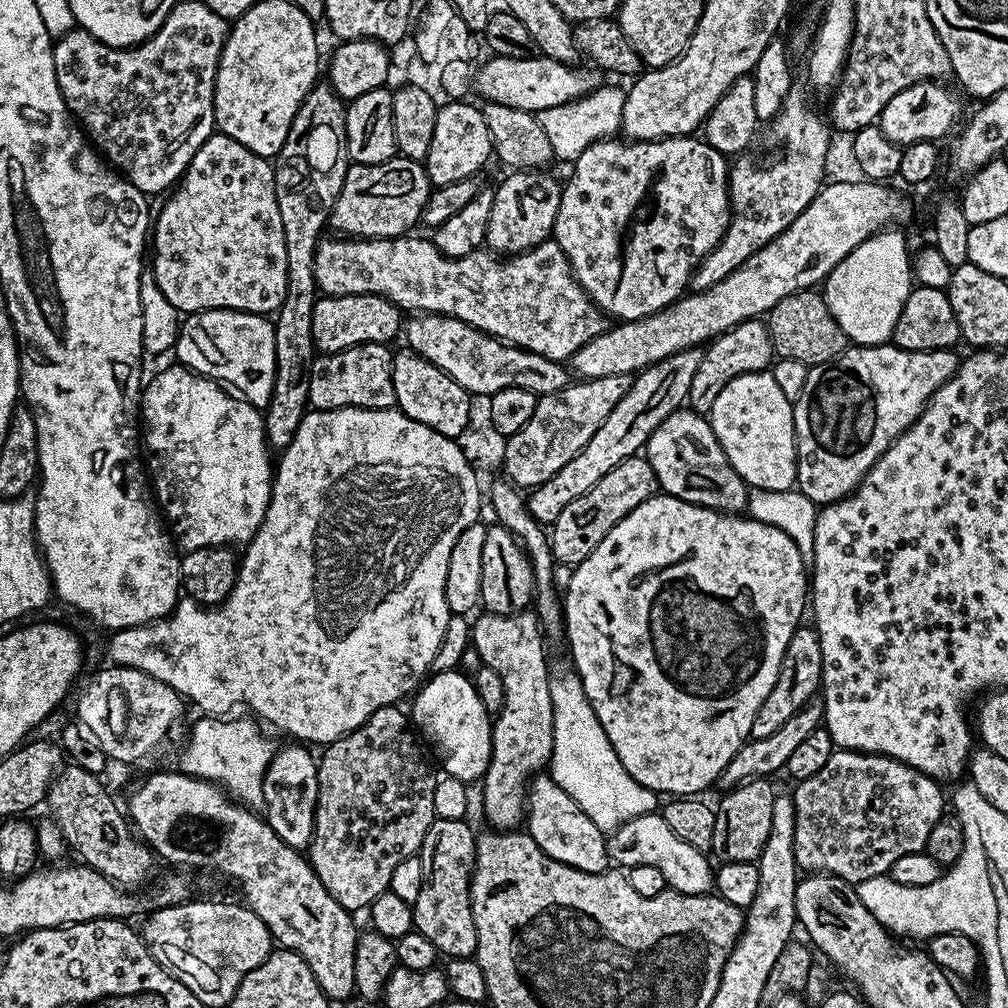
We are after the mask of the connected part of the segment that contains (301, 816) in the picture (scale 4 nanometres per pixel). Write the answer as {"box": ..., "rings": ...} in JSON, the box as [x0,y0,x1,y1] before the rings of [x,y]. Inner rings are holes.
{"box":[263,742,318,850],"rings":[[[288,742],[285,748],[277,747],[264,775],[263,819],[268,821],[270,830],[274,830],[274,834],[286,842],[286,846],[297,850],[307,849],[312,841],[318,802],[318,760],[307,750],[300,742]]]}

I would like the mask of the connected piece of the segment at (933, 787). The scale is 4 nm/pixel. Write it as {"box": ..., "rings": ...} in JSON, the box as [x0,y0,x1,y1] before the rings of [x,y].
{"box":[790,750,946,885],"rings":[[[834,750],[830,754],[830,759],[826,761],[826,766],[822,766],[818,774],[799,781],[795,787],[796,789],[791,789],[790,795],[794,802],[794,858],[797,869],[804,874],[825,872],[854,885],[861,884],[863,880],[869,880],[875,876],[891,873],[894,862],[898,862],[898,858],[906,858],[906,854],[925,851],[928,847],[930,830],[934,830],[934,826],[946,815],[946,792],[940,789],[943,787],[937,781],[926,774],[917,772],[909,764],[903,764],[901,760],[891,760],[888,756],[879,756],[873,752]]]}

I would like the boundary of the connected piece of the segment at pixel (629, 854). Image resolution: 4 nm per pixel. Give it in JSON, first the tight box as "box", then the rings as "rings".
{"box":[606,812,713,896],"rings":[[[647,812],[644,816],[619,824],[615,830],[607,833],[606,839],[609,861],[621,869],[654,866],[657,870],[662,870],[664,883],[671,891],[691,896],[706,896],[713,891],[713,861],[705,853],[694,850],[694,846],[682,842],[682,838],[678,838],[678,834],[674,834],[674,830],[666,826],[663,815]]]}

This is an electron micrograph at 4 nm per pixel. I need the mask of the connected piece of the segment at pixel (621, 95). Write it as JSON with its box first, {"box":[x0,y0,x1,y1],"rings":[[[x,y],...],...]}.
{"box":[536,86,627,162],"rings":[[[598,86],[586,95],[562,106],[554,106],[550,110],[536,114],[537,120],[546,131],[550,140],[553,155],[558,159],[575,162],[582,151],[601,139],[615,135],[622,118],[622,108],[625,106],[627,91],[618,86]]]}

